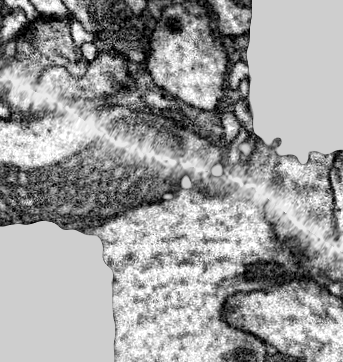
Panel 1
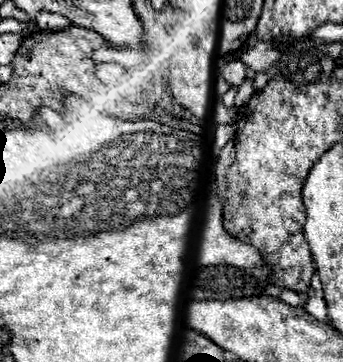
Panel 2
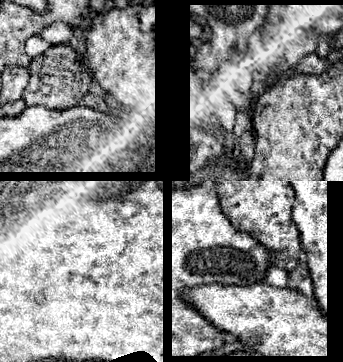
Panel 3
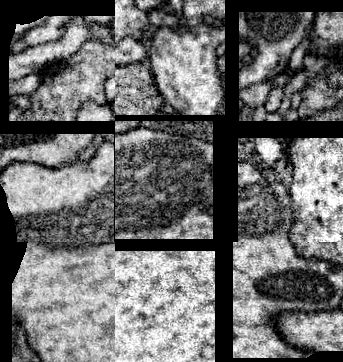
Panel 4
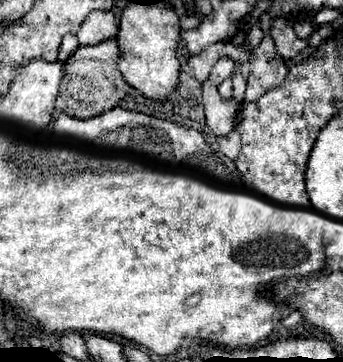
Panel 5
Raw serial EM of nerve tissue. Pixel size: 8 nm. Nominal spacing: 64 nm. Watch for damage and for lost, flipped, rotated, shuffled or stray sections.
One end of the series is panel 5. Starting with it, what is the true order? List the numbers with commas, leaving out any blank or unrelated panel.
5, 4, 3, 2, 1

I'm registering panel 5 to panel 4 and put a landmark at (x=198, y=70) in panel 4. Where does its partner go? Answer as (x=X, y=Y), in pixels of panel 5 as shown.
(x=164, y=49)

